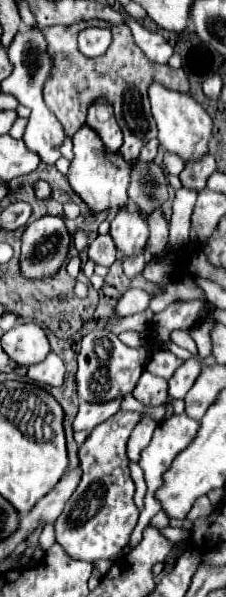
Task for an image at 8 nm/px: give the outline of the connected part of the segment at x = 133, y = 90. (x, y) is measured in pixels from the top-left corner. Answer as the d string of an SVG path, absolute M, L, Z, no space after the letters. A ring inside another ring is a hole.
M91 20L91 22L71 24L71 26L51 26L51 28L45 28L43 34L47 36L51 54L55 56L55 72L43 88L47 108L57 116L57 120L65 128L65 134L73 136L77 128L85 124L89 102L95 100L95 96L107 96L107 100L111 100L115 108L117 120L121 122L121 130L123 130L121 152L125 160L137 158L141 146L145 146L151 138L157 138L155 120L151 116L149 100L147 100L149 80L167 82L169 88L183 88L183 92L189 92L187 74L181 68L173 70L167 64L155 64L147 56L143 56L141 48L135 44L131 36L131 30L125 24L115 26L105 20ZM89 26L107 26L107 28L111 26L113 42L103 56L87 58L77 50L77 34Z

